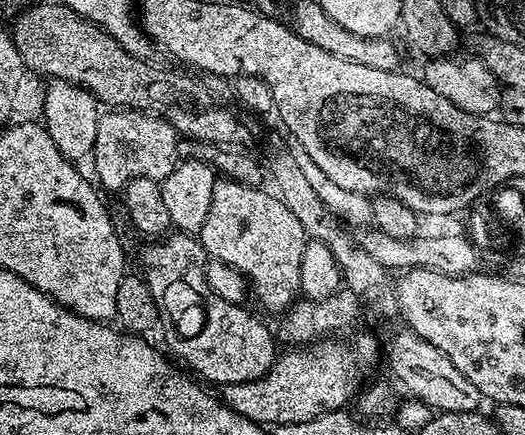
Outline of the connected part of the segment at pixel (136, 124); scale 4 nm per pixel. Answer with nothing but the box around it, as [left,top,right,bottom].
[92,108,180,192]

